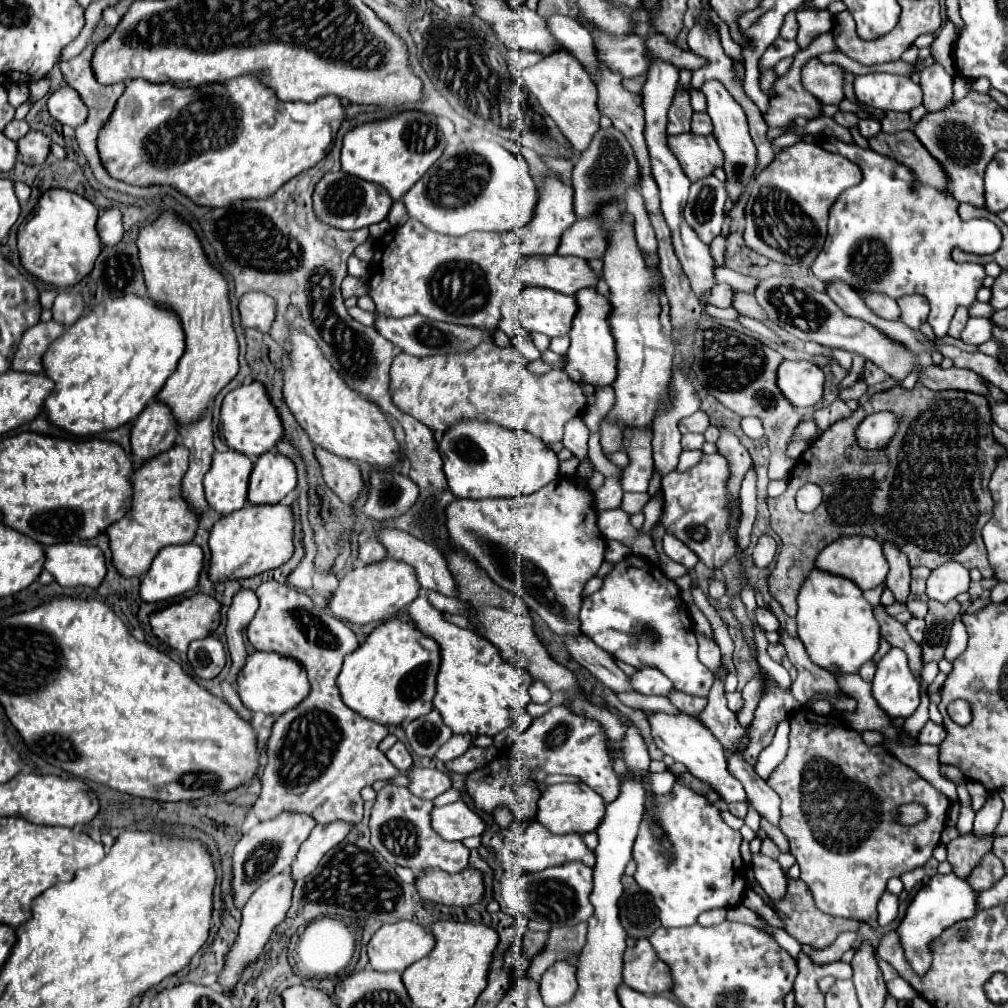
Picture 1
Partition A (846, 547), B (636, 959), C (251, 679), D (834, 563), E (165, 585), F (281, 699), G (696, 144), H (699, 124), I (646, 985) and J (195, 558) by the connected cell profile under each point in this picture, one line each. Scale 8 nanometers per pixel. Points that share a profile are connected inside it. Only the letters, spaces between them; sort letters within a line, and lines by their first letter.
A D
B I
C F
E J
G
H

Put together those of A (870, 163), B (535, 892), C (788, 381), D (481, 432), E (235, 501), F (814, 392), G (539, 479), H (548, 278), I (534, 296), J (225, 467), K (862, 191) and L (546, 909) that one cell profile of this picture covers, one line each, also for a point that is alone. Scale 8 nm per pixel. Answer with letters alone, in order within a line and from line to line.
A K
B L
C F
D G
E J
H
I

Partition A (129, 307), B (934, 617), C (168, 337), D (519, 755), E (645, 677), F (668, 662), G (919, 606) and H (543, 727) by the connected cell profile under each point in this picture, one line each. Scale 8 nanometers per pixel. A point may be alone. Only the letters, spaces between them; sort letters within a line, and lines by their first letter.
A C
B
D H
E
F
G

